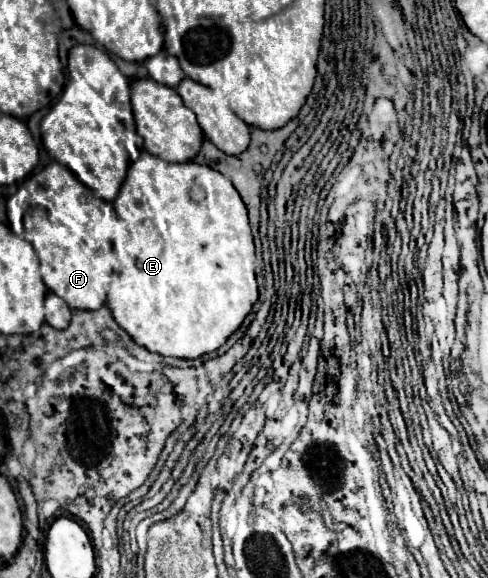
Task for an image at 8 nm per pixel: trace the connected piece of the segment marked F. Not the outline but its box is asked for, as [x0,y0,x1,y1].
[20,162,114,310]

